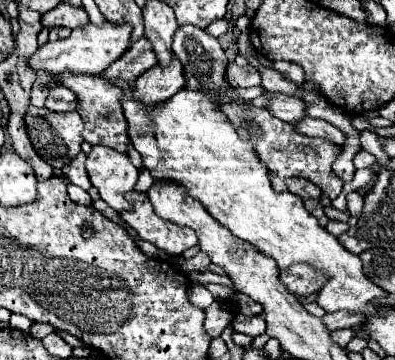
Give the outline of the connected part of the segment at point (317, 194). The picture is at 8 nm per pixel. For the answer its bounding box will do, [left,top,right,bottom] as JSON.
[271,175,321,199]

